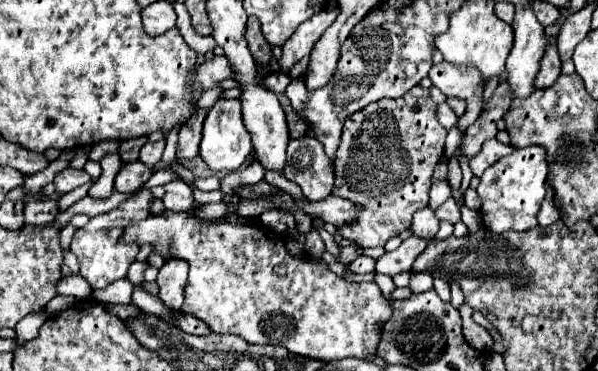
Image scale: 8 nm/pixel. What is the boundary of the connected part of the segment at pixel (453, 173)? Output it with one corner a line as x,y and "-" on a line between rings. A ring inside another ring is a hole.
460,148
456,150
456,154
452,156
452,160
450,160
450,164
448,164
448,182
452,184
452,196
454,196
456,200
460,200
458,188
460,188
460,182
462,182
462,172
460,172
460,168
458,168
458,164
456,164
458,152
460,152

